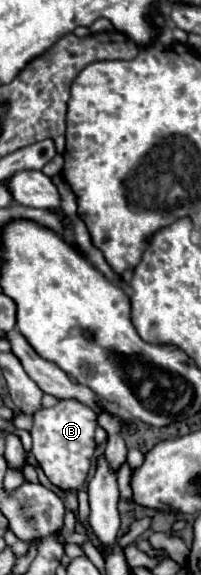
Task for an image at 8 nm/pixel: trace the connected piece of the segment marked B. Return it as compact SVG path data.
M59 400L53 408L41 408L33 416L33 456L41 464L47 478L63 490L79 490L91 470L91 460L95 454L95 428L97 414L77 400Z

